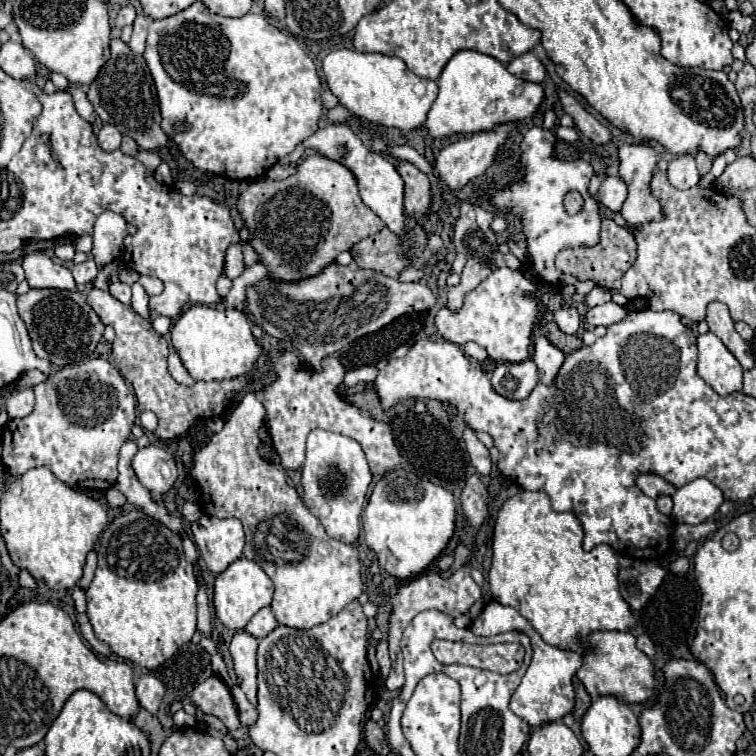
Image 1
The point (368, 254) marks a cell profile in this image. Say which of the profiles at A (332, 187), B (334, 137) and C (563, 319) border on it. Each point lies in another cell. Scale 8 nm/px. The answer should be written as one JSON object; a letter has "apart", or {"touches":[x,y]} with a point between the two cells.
{"A":{"touches":[365,237]},"B":{"touches":[392,232]},"C":"apart"}

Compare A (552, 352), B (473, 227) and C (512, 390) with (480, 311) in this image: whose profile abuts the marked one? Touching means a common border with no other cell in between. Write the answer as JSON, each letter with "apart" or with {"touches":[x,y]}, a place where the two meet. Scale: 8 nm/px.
{"A":{"touches":[531,346]},"B":{"touches":[475,287]},"C":{"touches":[514,362]}}

